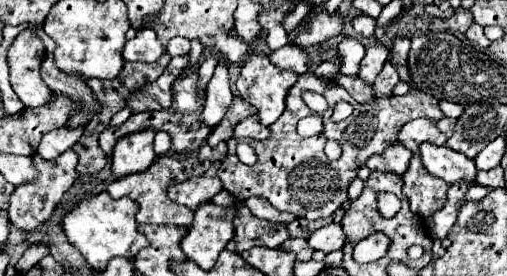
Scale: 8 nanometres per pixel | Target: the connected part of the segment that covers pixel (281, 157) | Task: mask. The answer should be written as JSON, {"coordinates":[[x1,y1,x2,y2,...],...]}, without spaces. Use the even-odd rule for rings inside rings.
{"coordinates":[[312,72,300,74,296,84,288,90,286,110,284,114,270,126,270,138,266,142,250,140,248,144,254,148,258,162,254,166,246,166,236,158,236,138,228,140,228,154,218,168,218,178,222,180,224,190,228,190,236,200,248,200,250,196,266,198,274,208,292,212,298,218,318,220,334,214,348,200,348,184,356,178,356,172,372,154,380,154,390,142,396,140,402,124,414,118,430,118,438,122,444,114,438,108,438,100,434,96,422,94,420,90,410,90,404,96,390,98,372,98,366,104,358,104,344,88,340,88,330,78,316,78],[312,90,322,94,328,100,328,110,322,114,324,130,312,138,302,138,296,132,298,120,314,114,302,100,302,92],[346,100,354,106,354,114,344,122,332,122,332,110,336,102],[328,140,336,140,342,148,342,158,332,162,324,154,324,146]]}

